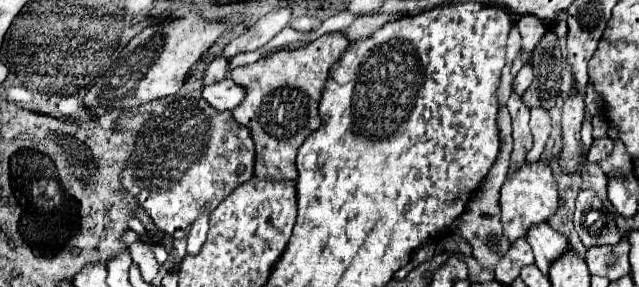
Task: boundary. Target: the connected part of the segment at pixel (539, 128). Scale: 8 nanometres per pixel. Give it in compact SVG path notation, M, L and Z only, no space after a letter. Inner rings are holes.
M532 108L530 110L530 130L532 130L532 136L534 136L534 146L528 152L528 160L536 160L536 158L540 158L540 154L546 146L546 140L550 136L548 110L544 110L544 108Z

